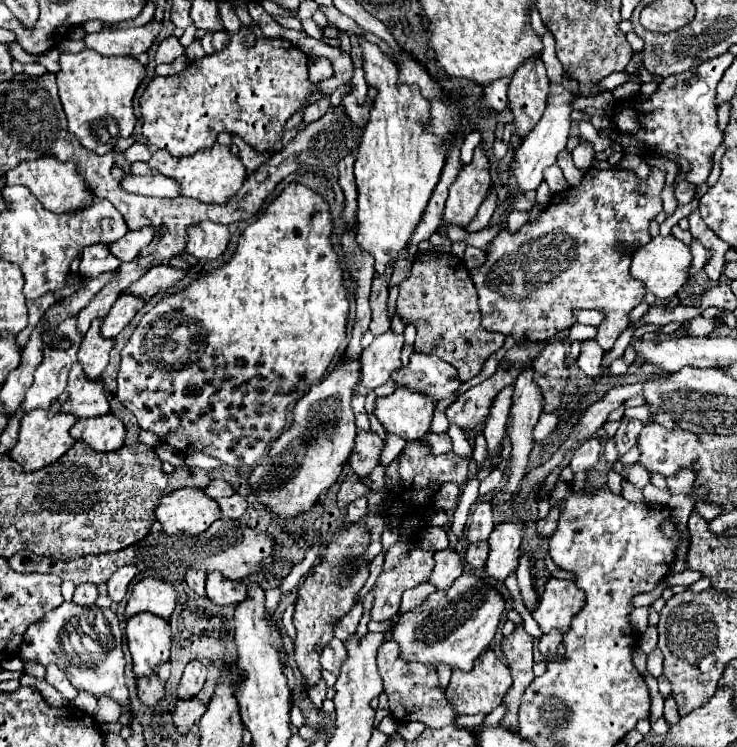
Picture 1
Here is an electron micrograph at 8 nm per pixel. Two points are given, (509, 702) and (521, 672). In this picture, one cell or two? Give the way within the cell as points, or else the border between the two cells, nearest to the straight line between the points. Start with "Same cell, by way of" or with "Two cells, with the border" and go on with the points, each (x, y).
Same cell, by way of (518, 687)

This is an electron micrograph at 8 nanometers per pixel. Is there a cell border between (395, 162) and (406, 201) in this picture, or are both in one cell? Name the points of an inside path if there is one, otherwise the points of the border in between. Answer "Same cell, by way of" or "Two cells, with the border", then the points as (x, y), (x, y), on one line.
Same cell, by way of (397, 183)

